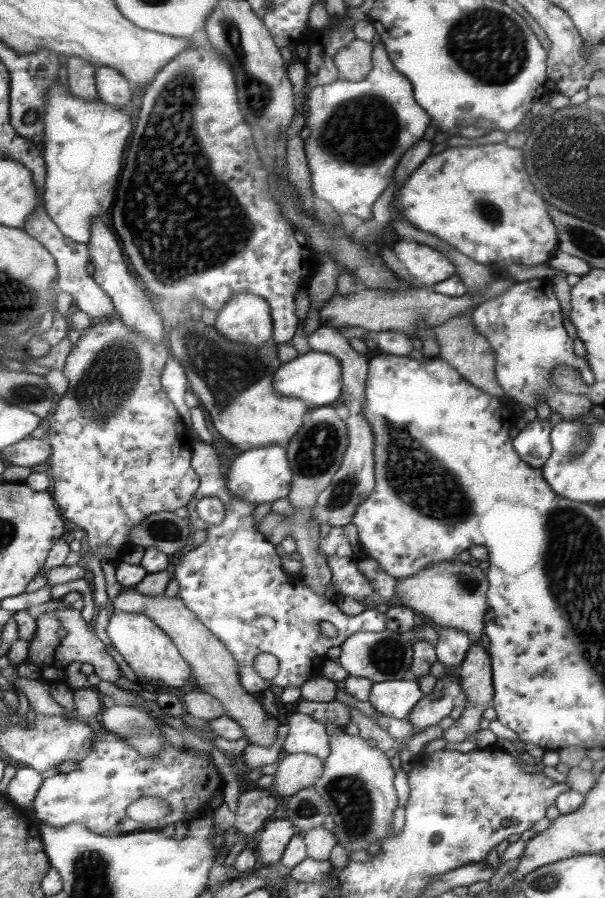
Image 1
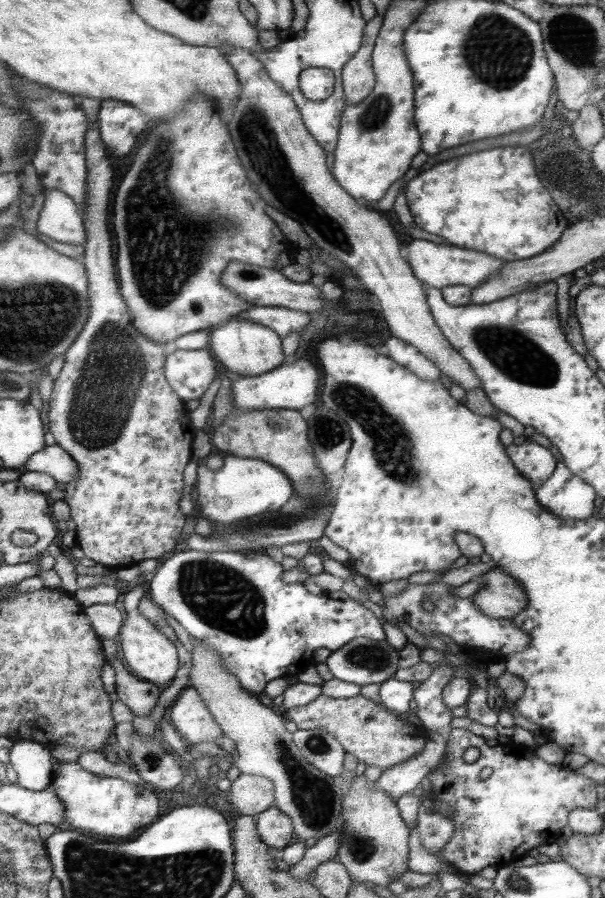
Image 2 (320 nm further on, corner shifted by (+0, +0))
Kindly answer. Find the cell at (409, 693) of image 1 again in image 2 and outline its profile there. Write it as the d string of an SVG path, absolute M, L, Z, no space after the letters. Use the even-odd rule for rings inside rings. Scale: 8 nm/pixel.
M393 677L379 683L379 704L386 710L405 714L412 710L412 692L415 684L395 680Z

